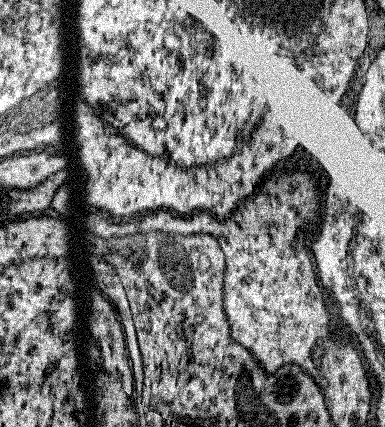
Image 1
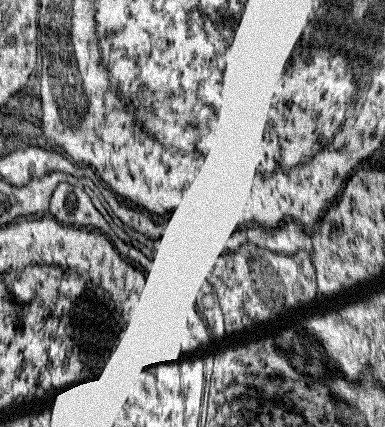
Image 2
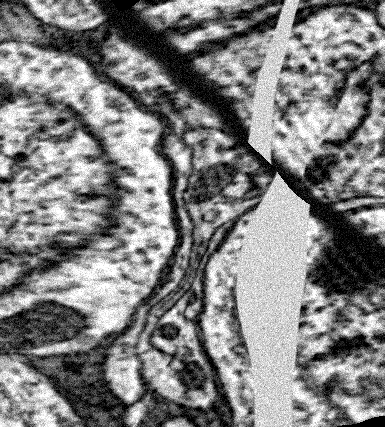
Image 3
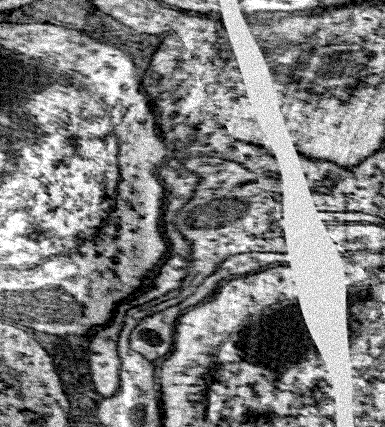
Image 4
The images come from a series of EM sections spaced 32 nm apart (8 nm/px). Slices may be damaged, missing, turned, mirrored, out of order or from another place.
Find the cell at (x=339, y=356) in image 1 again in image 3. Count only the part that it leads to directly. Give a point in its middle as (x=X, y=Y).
(x=293, y=126)

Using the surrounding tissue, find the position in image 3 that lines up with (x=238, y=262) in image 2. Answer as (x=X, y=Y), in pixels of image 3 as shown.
(x=199, y=209)

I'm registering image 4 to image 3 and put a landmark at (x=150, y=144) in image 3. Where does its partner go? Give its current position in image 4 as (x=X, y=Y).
(x=150, y=166)

